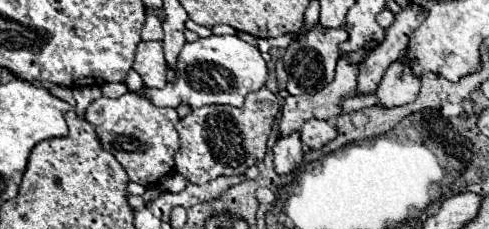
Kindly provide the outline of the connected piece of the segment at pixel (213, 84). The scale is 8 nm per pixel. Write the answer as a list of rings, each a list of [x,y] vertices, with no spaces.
[[[213,35],[209,39],[199,39],[195,43],[185,43],[181,57],[177,61],[175,81],[167,83],[163,89],[137,91],[157,107],[177,107],[181,101],[191,107],[203,105],[233,105],[241,107],[245,97],[261,89],[267,81],[267,65],[259,49],[241,41],[235,35]]]

